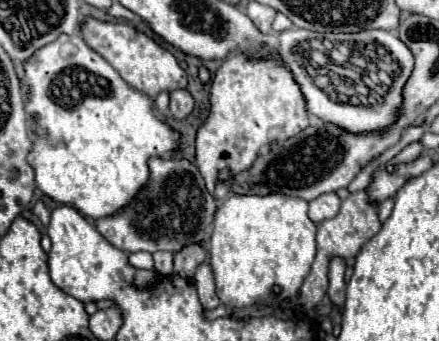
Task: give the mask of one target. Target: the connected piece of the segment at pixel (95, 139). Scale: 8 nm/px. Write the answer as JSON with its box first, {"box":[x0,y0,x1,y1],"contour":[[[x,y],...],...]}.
{"box":[20,35,180,219],"contour":[[[60,35],[56,41],[40,47],[24,63],[20,89],[34,135],[28,163],[36,173],[36,187],[54,203],[70,205],[92,219],[112,215],[134,197],[134,191],[148,179],[148,157],[168,155],[176,149],[180,135],[156,117],[148,95],[132,89],[80,35]]]}

